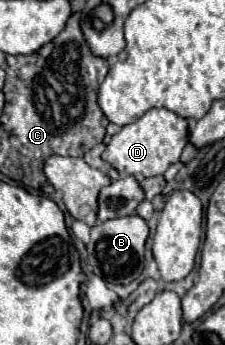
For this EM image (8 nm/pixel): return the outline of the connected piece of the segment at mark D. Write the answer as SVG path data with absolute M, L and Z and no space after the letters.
M150 109L136 123L124 125L112 141L106 145L102 159L108 161L120 175L144 175L156 177L180 159L184 145L188 143L188 123L184 117L168 109Z

